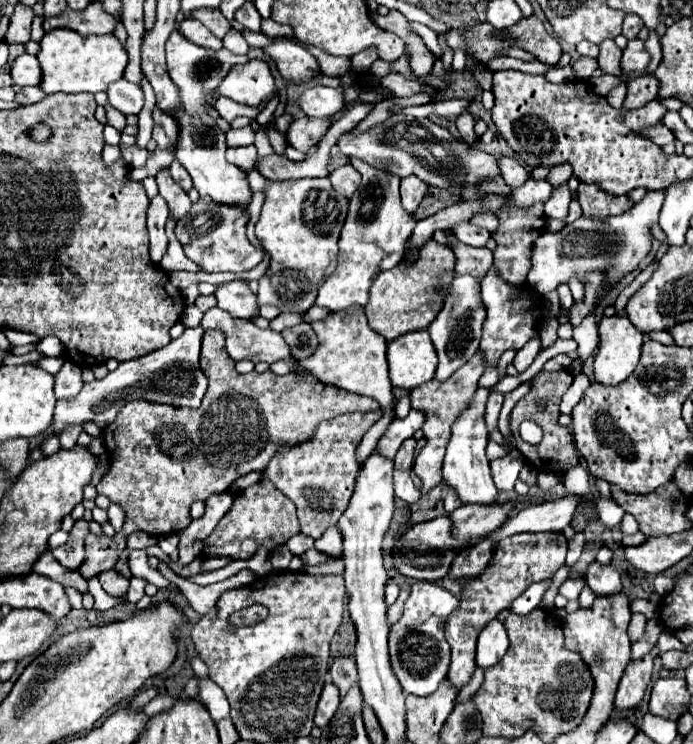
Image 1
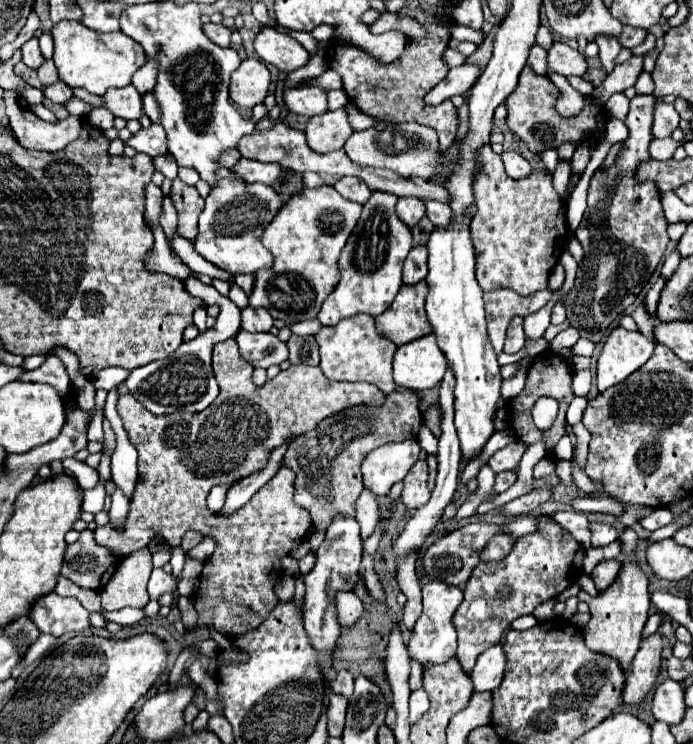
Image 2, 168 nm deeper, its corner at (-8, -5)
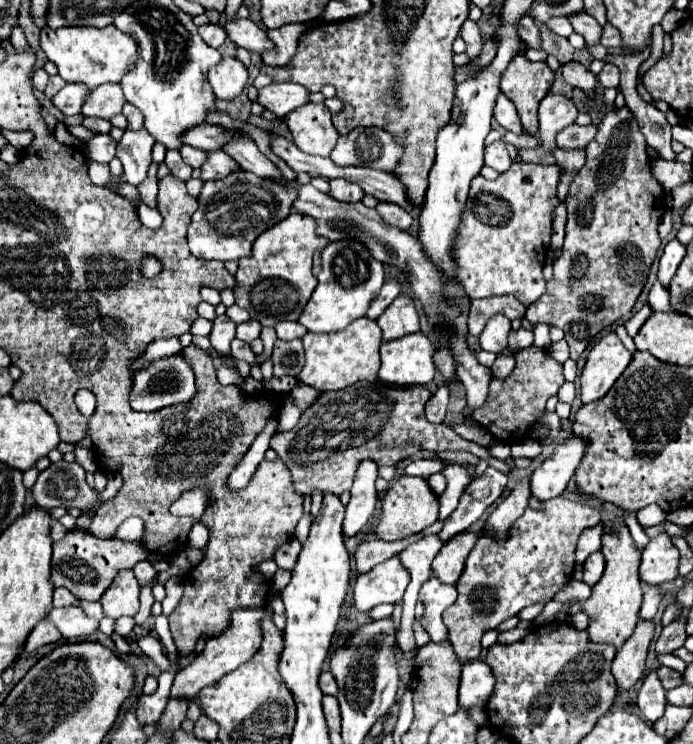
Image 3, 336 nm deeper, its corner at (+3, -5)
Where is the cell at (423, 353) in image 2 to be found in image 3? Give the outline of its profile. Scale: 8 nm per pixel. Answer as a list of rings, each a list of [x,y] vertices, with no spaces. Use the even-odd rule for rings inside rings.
[[[422,332],[392,340],[392,342],[384,342],[380,346],[380,358],[382,358],[382,366],[378,372],[378,378],[386,384],[396,384],[396,386],[414,386],[414,384],[428,384],[434,378],[436,366],[432,366],[432,342],[428,342],[428,338]]]

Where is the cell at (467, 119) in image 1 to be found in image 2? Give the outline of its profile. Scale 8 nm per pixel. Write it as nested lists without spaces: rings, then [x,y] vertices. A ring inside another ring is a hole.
[[[483,146],[479,158],[483,166],[477,172],[475,188],[473,188],[479,214],[471,222],[471,238],[477,250],[477,280],[481,288],[485,292],[495,288],[509,288],[521,296],[529,296],[537,290],[545,290],[547,278],[565,250],[567,232],[569,232],[565,218],[567,208],[565,202],[559,198],[559,194],[555,194],[553,176],[541,168],[541,170],[531,170],[531,174],[523,180],[513,180],[505,174],[501,156],[495,154],[489,146]]]

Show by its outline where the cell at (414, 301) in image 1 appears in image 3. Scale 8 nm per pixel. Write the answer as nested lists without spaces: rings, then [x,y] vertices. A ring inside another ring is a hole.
[[[400,294],[400,298],[396,298],[388,306],[388,310],[384,310],[378,316],[376,322],[382,328],[384,342],[396,340],[396,338],[402,338],[406,334],[414,334],[420,330],[420,318],[418,318],[414,300],[406,294]]]

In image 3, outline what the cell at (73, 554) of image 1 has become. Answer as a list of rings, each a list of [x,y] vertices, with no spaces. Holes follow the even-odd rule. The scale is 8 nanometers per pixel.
[[[70,530],[64,540],[54,542],[52,556],[52,584],[68,588],[76,598],[100,600],[100,594],[112,584],[112,578],[122,568],[134,568],[140,560],[146,560],[148,552],[138,542],[124,542],[120,538],[100,540],[90,532]]]

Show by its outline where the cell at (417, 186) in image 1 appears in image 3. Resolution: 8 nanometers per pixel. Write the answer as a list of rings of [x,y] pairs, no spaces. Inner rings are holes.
[[[378,202],[376,210],[378,210],[378,214],[382,216],[382,220],[386,224],[396,226],[400,230],[408,230],[410,224],[412,224],[412,216],[404,208],[400,208],[400,206],[392,204],[392,202]]]

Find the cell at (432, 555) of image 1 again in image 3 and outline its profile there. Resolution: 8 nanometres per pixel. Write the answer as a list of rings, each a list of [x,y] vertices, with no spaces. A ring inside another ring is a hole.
[[[460,532],[454,538],[446,540],[440,552],[436,554],[436,558],[432,560],[434,576],[444,584],[454,584],[460,578],[464,570],[464,562],[470,550],[474,548],[476,540],[478,536],[474,532]]]

